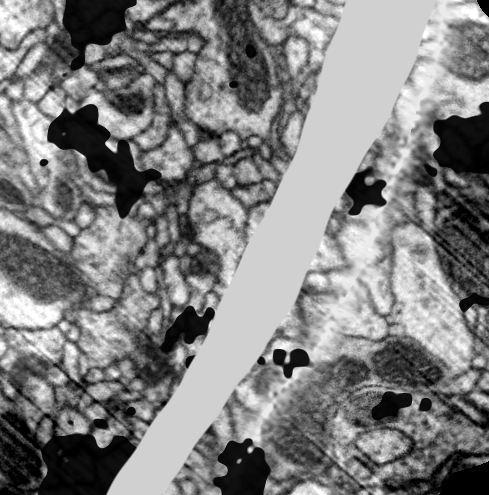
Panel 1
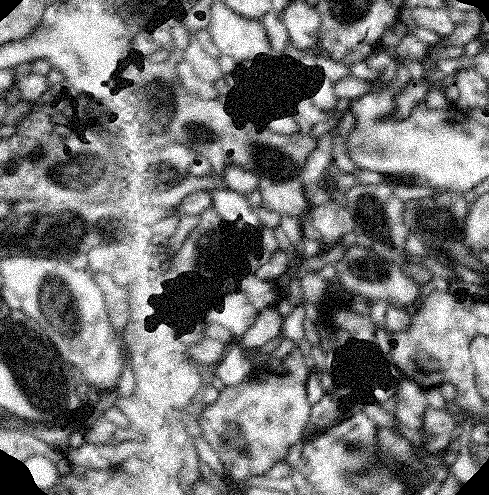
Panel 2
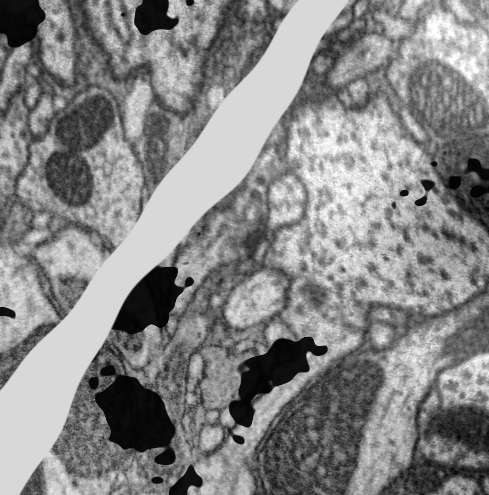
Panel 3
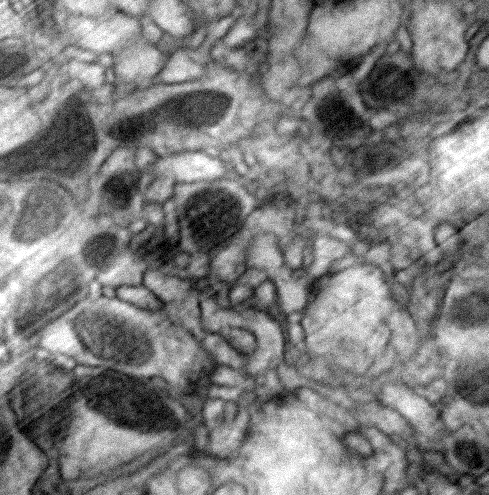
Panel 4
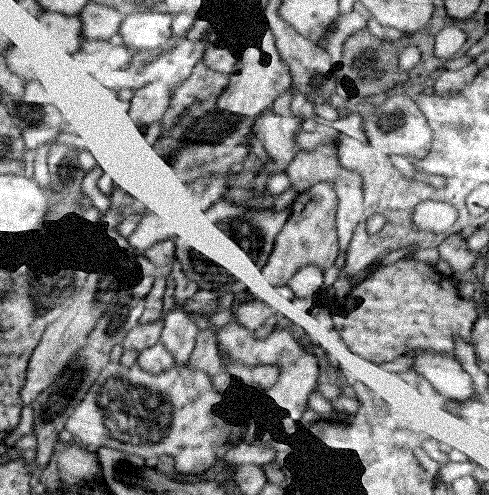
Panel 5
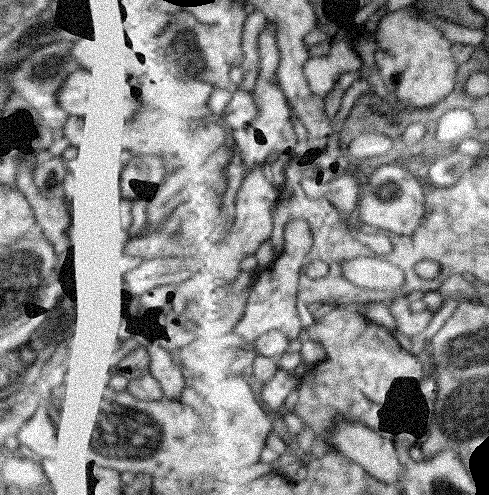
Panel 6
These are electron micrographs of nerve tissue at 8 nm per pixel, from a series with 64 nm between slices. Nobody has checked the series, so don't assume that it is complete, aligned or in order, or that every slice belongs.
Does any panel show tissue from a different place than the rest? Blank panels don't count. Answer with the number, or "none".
3

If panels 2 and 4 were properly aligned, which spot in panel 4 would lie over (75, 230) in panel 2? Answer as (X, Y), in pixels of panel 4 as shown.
(71, 268)

